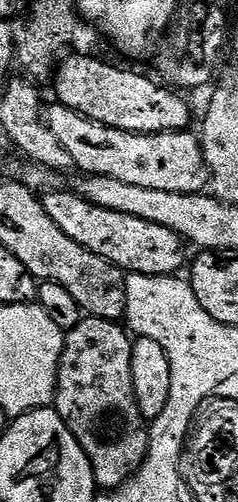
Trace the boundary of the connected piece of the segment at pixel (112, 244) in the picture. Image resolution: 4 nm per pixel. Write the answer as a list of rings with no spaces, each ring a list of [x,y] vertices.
[[[78,192],[42,194],[41,200],[45,215],[57,223],[73,243],[81,243],[93,255],[101,255],[101,259],[109,259],[124,273],[140,273],[154,277],[169,277],[180,272],[183,265],[183,248],[185,242],[179,234],[169,227],[161,227],[157,223],[149,223],[145,219],[137,219],[137,215],[125,215],[121,211],[109,211],[105,207],[97,207],[89,203]]]

